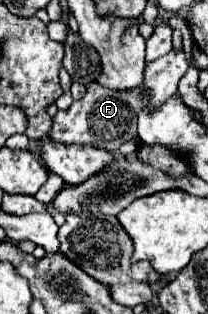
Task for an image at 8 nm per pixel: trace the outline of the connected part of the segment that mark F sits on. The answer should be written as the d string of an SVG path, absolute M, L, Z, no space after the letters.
M170 51L168 55L146 63L144 69L144 83L142 87L134 89L108 89L100 83L88 83L86 95L80 101L74 101L68 109L58 111L52 123L48 137L54 143L78 143L78 145L94 145L104 151L116 153L124 141L132 141L138 137L136 119L138 115L148 109L150 113L162 107L172 95L176 95L178 81L188 71L188 63L182 51Z

